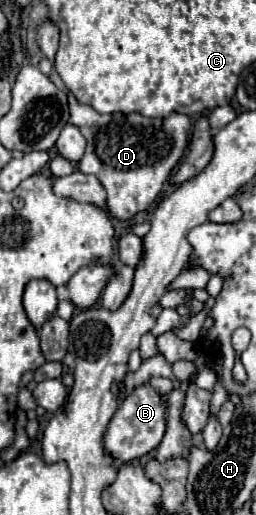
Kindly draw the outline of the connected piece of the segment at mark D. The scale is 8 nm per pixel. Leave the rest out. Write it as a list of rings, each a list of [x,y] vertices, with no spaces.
[[[71,93],[69,97],[69,123],[79,127],[83,137],[87,139],[87,149],[77,169],[81,173],[95,175],[107,191],[105,209],[111,217],[119,221],[127,221],[137,213],[143,213],[149,205],[159,197],[163,183],[169,179],[173,167],[179,163],[187,139],[191,119],[181,113],[171,113],[169,117],[149,119],[141,113],[115,113],[101,115],[87,105],[81,105]]]

